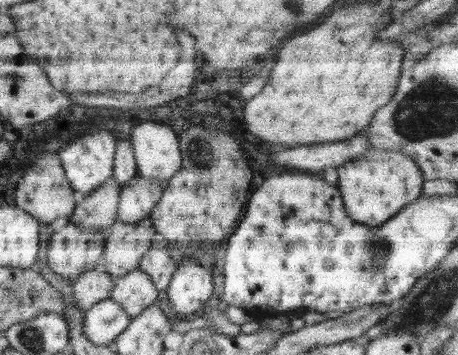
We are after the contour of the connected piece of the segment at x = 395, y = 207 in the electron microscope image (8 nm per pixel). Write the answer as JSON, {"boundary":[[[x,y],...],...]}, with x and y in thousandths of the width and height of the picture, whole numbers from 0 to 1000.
{"boundary":[[[814,423],[779,439],[736,473],[745,558],[753,597],[775,625],[806,642],[823,642],[858,614],[889,575],[906,569],[921,549],[926,501],[915,462],[897,439],[858,423]]]}

